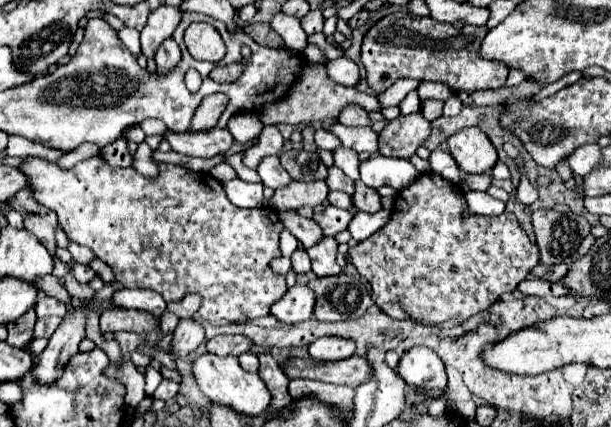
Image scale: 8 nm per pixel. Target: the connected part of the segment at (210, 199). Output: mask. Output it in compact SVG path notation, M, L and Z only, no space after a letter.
M93 156L89 160L83 160L83 162L75 164L71 170L59 170L59 166L55 162L47 162L43 158L27 158L25 164L21 164L19 168L27 174L31 188L35 190L37 202L57 214L59 226L65 230L69 240L91 248L95 258L103 260L113 270L115 280L121 282L125 288L151 288L151 290L159 292L165 298L165 302L179 302L187 294L199 294L203 298L203 302L201 302L201 308L197 310L197 316L201 316L201 318L205 318L209 322L213 322L213 320L249 322L249 320L255 320L259 316L267 316L267 314L271 314L271 306L275 302L279 302L283 298L283 294L287 292L285 276L273 272L273 268L271 268L271 260L281 258L279 234L283 230L283 226L279 226L279 218L275 218L275 210L269 208L269 206L267 208L251 208L251 210L235 206L227 198L221 182L217 182L207 172L193 172L193 170L187 170L187 168L175 166L175 164L159 164L159 178L157 180L147 180L139 172L135 172L133 168L111 168L99 156Z

